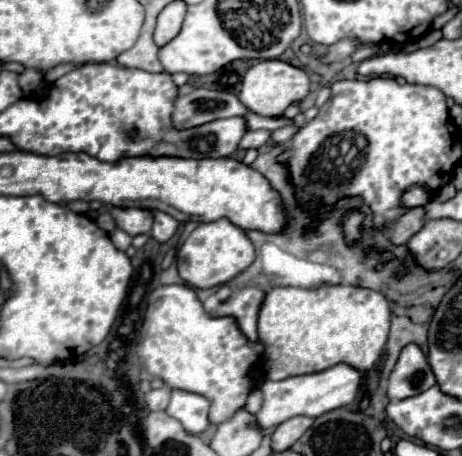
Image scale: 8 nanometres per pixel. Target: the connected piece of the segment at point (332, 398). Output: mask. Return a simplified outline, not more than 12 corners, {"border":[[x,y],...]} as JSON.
{"border":[[334,365],[262,385],[254,425],[320,417],[358,399],[364,373]]}

